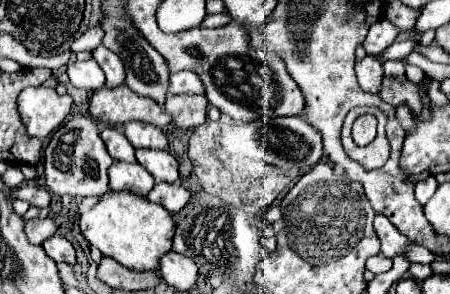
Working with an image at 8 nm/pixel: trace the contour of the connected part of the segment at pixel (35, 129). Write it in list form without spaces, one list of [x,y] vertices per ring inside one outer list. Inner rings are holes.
[[[38,86],[24,88],[16,104],[26,132],[36,138],[46,138],[56,132],[58,126],[62,126],[62,122],[70,114],[72,98],[68,94],[58,96],[56,90]]]

